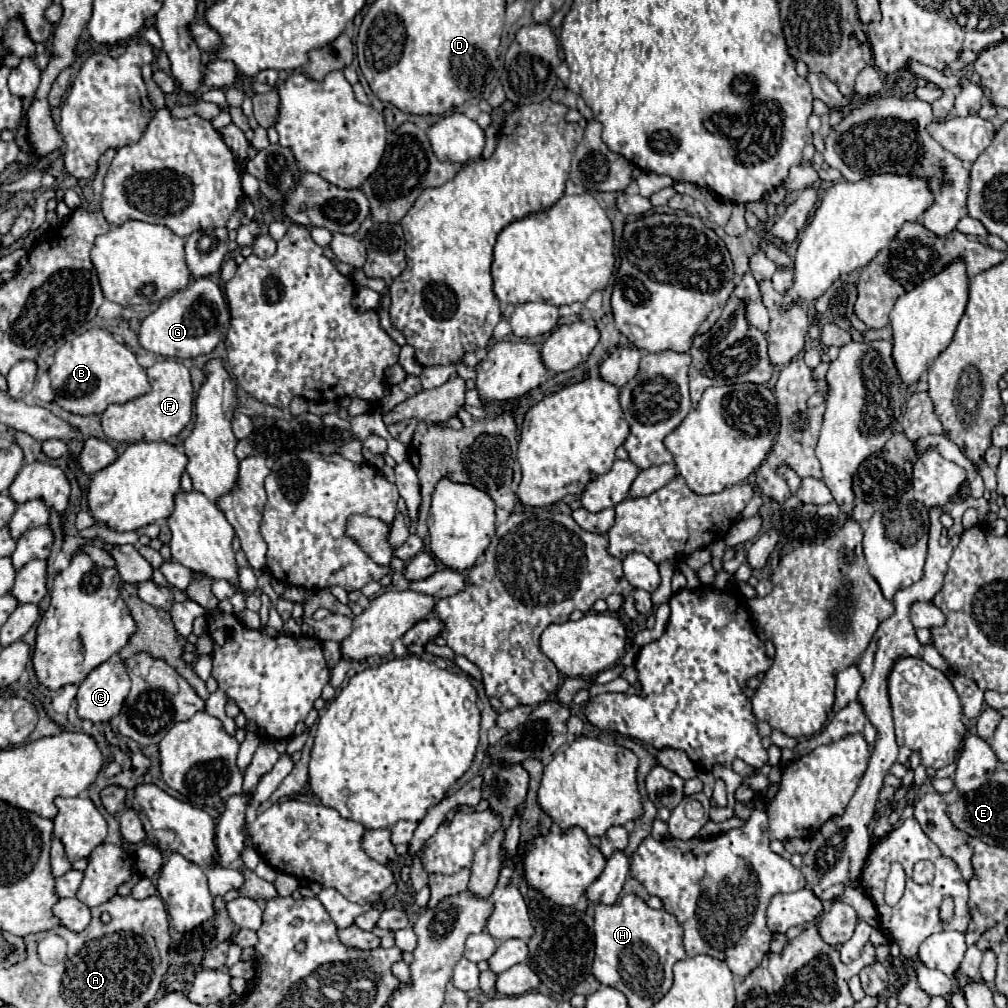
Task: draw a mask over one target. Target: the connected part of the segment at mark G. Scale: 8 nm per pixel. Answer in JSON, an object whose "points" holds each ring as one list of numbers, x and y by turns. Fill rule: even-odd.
{"points":[[197,277,195,283,161,301,157,311,143,319,139,341,147,351,153,351,157,355,173,359,191,359,199,355,209,355,225,339,229,327,231,311,225,293,209,277]]}

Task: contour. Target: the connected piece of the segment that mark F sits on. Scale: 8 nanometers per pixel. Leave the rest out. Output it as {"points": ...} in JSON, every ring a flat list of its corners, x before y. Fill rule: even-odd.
{"points":[[159,361,147,369,151,383,151,393,141,395,123,405,109,405,101,417,103,433,119,443,137,443,137,441,169,441,179,435,193,417,193,383,187,367,179,361]]}

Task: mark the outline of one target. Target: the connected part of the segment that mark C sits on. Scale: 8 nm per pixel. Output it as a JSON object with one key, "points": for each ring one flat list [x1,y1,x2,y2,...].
{"points":[[109,659,93,669,77,691,77,713,93,723,119,715,131,689,127,667,121,659]]}

